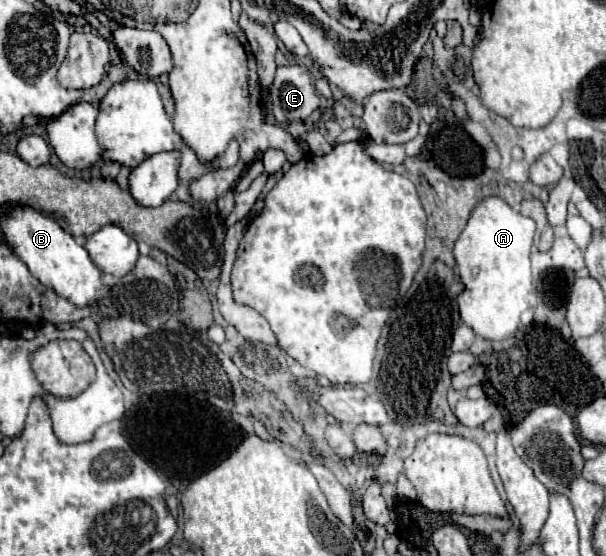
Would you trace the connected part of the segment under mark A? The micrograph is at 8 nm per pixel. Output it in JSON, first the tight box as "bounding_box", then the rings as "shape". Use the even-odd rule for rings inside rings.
{"bounding_box":[453,196,541,342],"shape":[[[491,196],[491,198],[483,200],[483,202],[473,210],[473,214],[471,214],[471,218],[469,218],[465,230],[461,232],[461,236],[459,236],[459,240],[457,240],[455,248],[453,248],[453,254],[455,254],[457,266],[459,266],[459,278],[461,278],[463,286],[465,286],[465,290],[457,296],[461,322],[463,322],[465,326],[469,326],[477,336],[481,336],[481,338],[485,338],[485,340],[499,340],[499,342],[501,342],[501,340],[507,340],[509,336],[513,336],[513,334],[517,332],[517,328],[519,328],[519,318],[521,318],[521,314],[529,308],[529,300],[531,300],[531,294],[533,294],[533,278],[531,278],[531,260],[529,260],[529,254],[530,257],[533,257],[537,252],[541,252],[541,250],[537,250],[537,246],[535,246],[535,236],[533,240],[533,232],[535,232],[535,222],[531,222],[531,218],[521,216],[519,212],[515,212],[515,210],[513,210],[507,202],[503,202],[501,198]]]}

